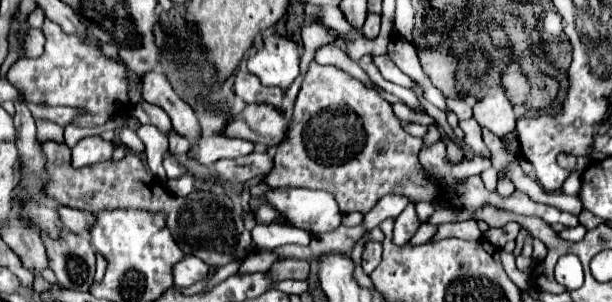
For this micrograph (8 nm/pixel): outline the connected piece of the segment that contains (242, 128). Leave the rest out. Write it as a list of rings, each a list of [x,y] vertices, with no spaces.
[[[246,106],[240,114],[230,116],[224,136],[244,138],[258,146],[276,146],[286,132],[286,118],[274,106]]]

